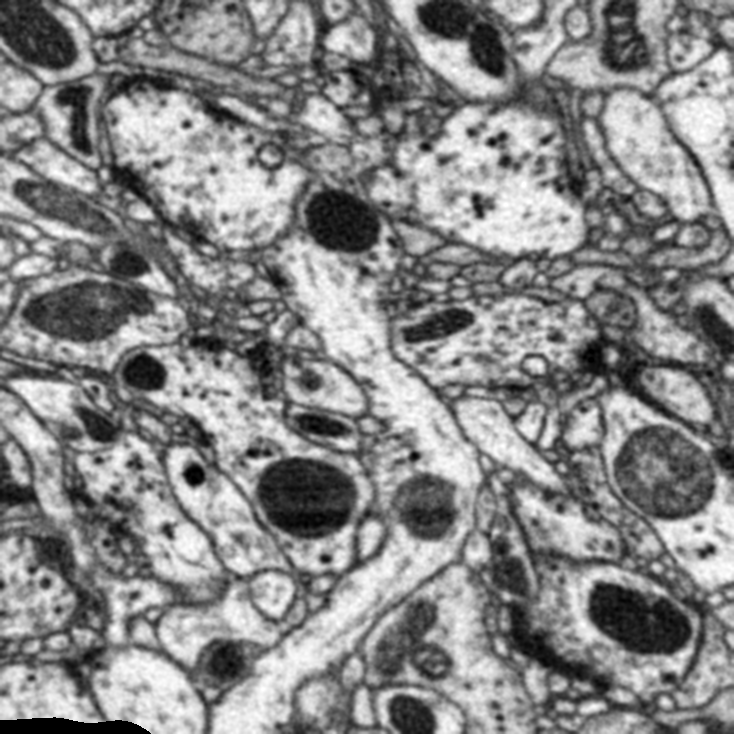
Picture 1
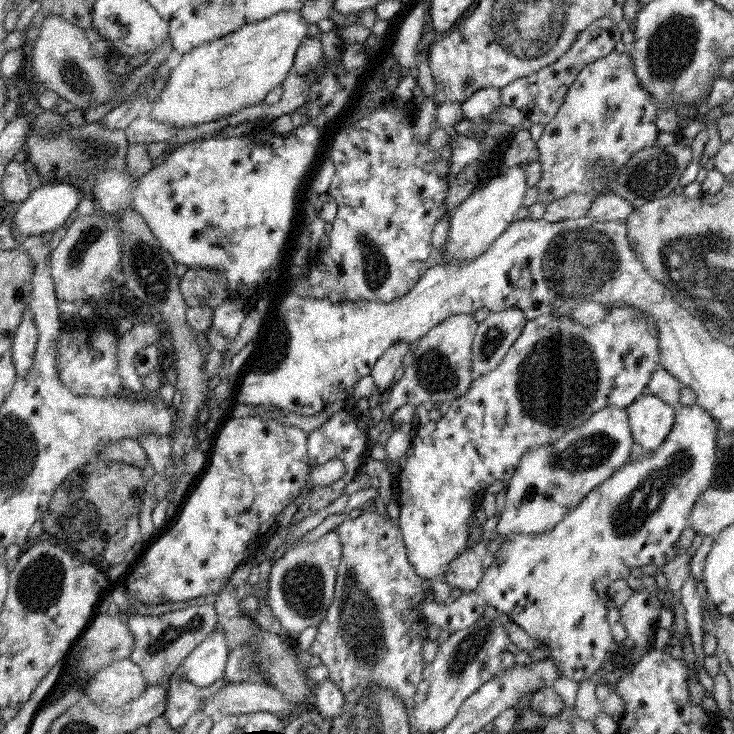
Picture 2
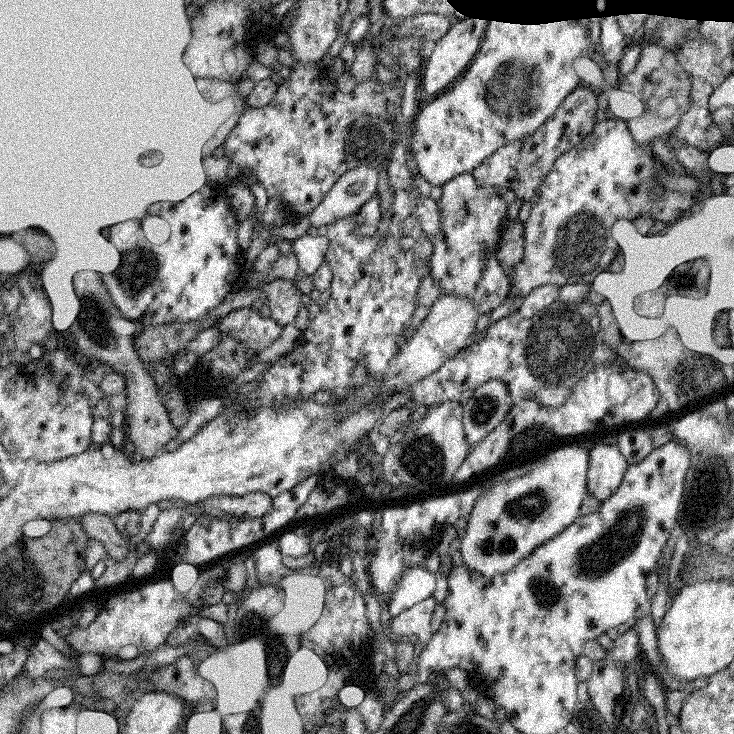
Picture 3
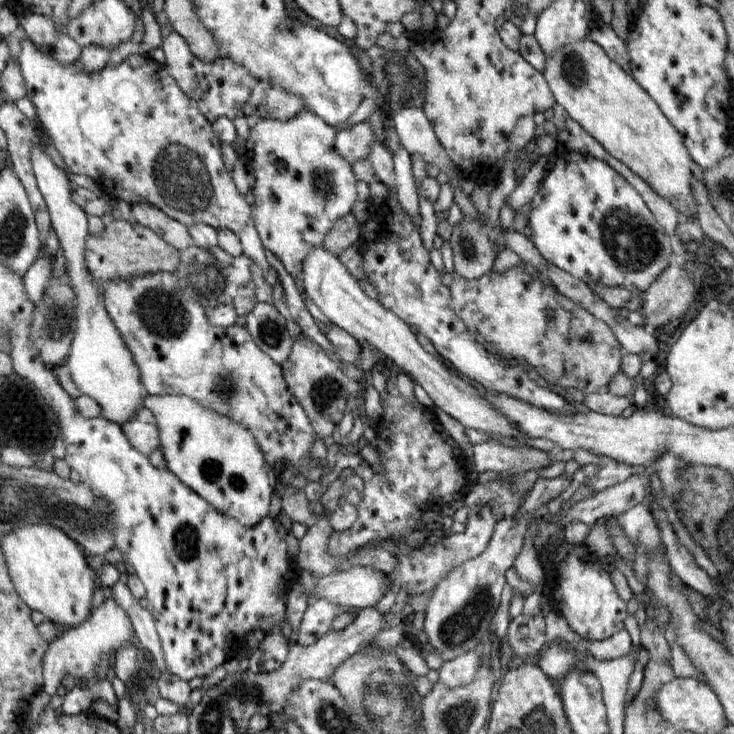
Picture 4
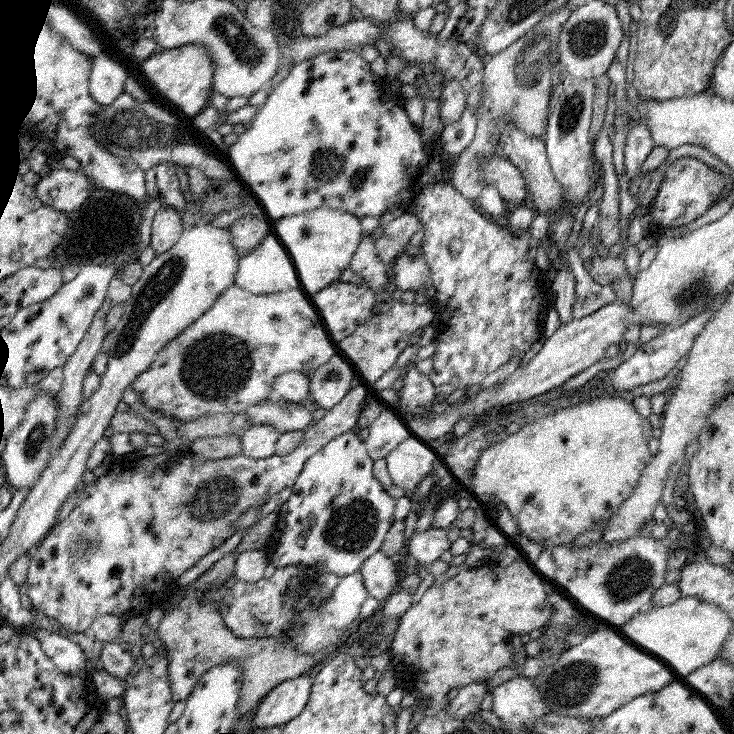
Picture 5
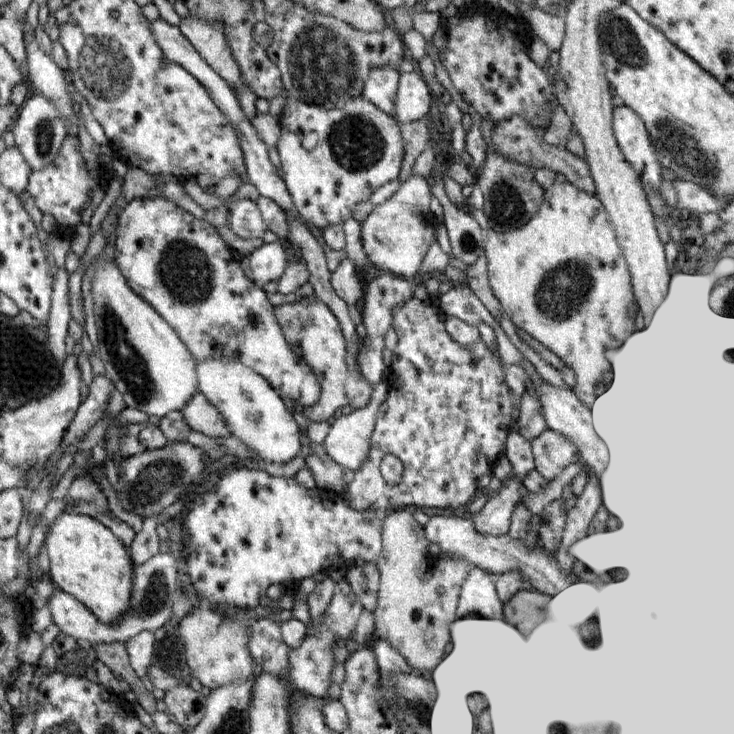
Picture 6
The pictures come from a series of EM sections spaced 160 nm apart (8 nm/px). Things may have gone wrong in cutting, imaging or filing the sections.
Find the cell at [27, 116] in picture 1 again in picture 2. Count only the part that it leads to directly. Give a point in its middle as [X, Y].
[183, 698]

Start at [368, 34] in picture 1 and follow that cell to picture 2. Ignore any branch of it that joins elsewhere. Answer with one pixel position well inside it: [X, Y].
[141, 336]

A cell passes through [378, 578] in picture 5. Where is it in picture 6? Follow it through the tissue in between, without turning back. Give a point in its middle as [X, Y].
[413, 100]

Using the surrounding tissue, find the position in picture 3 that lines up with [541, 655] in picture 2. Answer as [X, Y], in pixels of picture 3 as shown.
[510, 707]

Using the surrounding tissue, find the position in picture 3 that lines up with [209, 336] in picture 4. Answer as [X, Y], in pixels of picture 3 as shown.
[543, 412]

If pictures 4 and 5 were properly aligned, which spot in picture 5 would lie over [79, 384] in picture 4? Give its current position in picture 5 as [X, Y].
[148, 267]

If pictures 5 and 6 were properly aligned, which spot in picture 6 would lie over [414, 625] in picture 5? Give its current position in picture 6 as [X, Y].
[441, 55]

